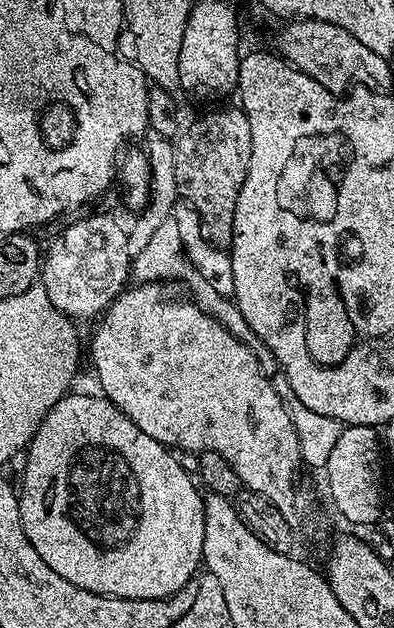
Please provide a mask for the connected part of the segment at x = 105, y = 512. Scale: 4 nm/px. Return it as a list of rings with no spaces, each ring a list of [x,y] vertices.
[[[77,391],[69,392],[67,397],[58,399],[58,403],[54,403],[54,407],[46,415],[46,419],[42,419],[42,423],[38,427],[38,431],[32,436],[32,441],[28,444],[26,450],[26,458],[28,462],[24,465],[24,482],[19,482],[18,492],[20,494],[20,514],[22,515],[22,527],[26,531],[26,537],[30,539],[30,543],[38,555],[42,555],[42,563],[46,563],[46,567],[51,567],[52,570],[58,571],[58,575],[62,575],[62,579],[66,579],[70,583],[74,583],[78,587],[82,587],[86,591],[94,591],[102,593],[105,597],[121,597],[122,599],[162,599],[170,597],[173,593],[177,593],[180,588],[188,581],[193,580],[197,576],[196,568],[199,570],[202,565],[202,535],[204,534],[204,497],[201,490],[198,488],[197,482],[180,466],[180,461],[175,452],[169,449],[168,446],[158,443],[158,439],[150,439],[150,435],[146,435],[146,431],[142,431],[142,427],[138,427],[133,421],[126,416],[117,407],[114,402],[108,400],[103,395],[95,395],[91,397],[88,393],[76,393]]]

